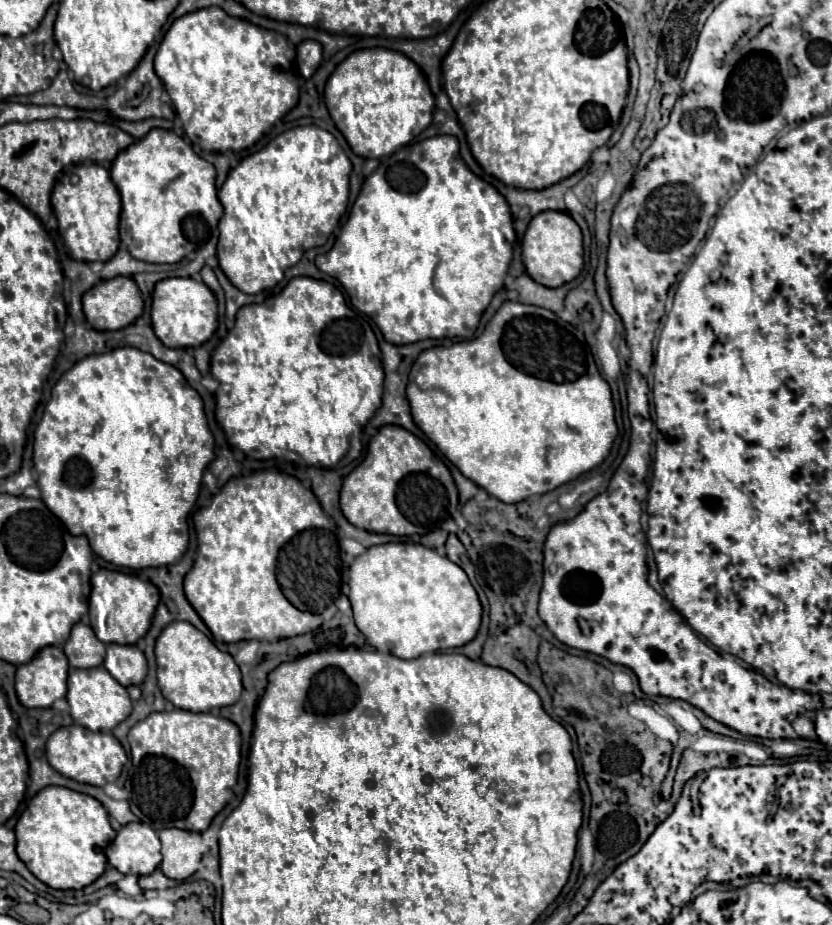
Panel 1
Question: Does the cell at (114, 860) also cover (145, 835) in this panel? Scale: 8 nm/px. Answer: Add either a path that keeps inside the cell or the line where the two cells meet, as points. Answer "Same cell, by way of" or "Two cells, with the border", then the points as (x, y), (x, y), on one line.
Same cell, by way of (130, 841)

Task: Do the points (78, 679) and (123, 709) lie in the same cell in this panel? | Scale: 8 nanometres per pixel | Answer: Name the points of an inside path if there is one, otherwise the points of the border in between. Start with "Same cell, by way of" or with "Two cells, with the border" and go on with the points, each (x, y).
Same cell, by way of (77, 685), (86, 682), (97, 695)

